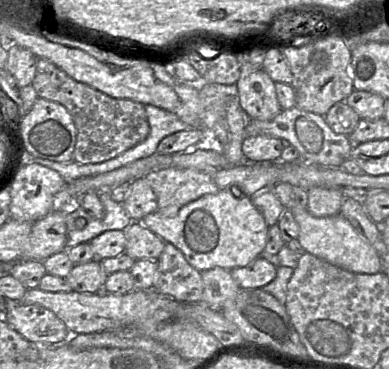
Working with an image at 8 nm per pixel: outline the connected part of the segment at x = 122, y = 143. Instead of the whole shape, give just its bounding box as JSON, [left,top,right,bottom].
[31,58,150,164]

